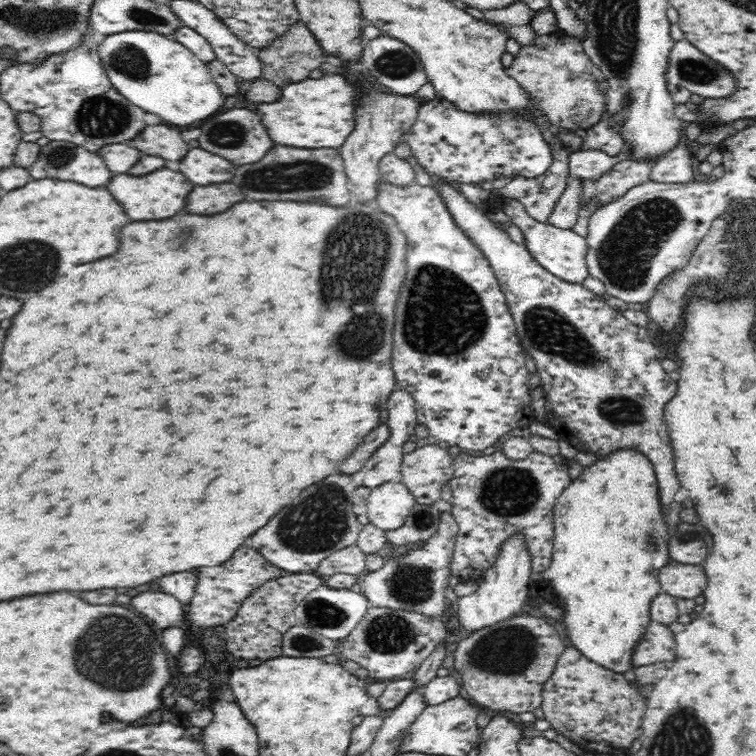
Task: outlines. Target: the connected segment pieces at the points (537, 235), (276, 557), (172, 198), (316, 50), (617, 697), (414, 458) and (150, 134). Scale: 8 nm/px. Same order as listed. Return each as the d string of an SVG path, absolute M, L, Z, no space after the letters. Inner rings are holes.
M504 198L498 207L505 215L510 217L509 224L516 225L522 231L522 235L524 235L523 243L526 245L526 249L548 272L563 281L578 284L582 284L590 276L586 262L586 255L589 251L587 239L579 236L572 229L559 229L547 222L541 223L534 220L517 200Z
M334 474L318 486L308 486L290 506L278 512L244 546L256 548L270 564L289 573L314 572L334 552L357 544L363 527L352 511L351 494L357 490L352 474Z
M162 168L162 170L155 170L152 174L146 176L126 176L124 174L118 174L112 178L110 182L110 192L112 196L122 204L122 208L126 210L126 214L140 222L140 220L162 220L162 218L172 218L176 216L178 212L184 212L184 206L186 206L186 196L190 194L192 190L192 182L180 174L180 172L174 172L170 168Z
M302 22L293 24L290 30L276 38L271 46L257 49L256 53L264 67L263 79L269 80L280 88L308 79L310 72L319 69L324 60L324 51L318 44L318 40Z
M569 646L558 658L556 668L542 690L544 719L586 753L620 754L643 735L642 719L648 699L645 693L626 681L623 674L604 668Z
M427 445L404 454L400 483L408 488L416 504L436 505L442 486L453 478L454 459L446 449Z
M146 126L128 145L144 155L152 154L164 158L165 161L172 160L168 162L172 166L179 163L190 150L180 132L168 126Z

